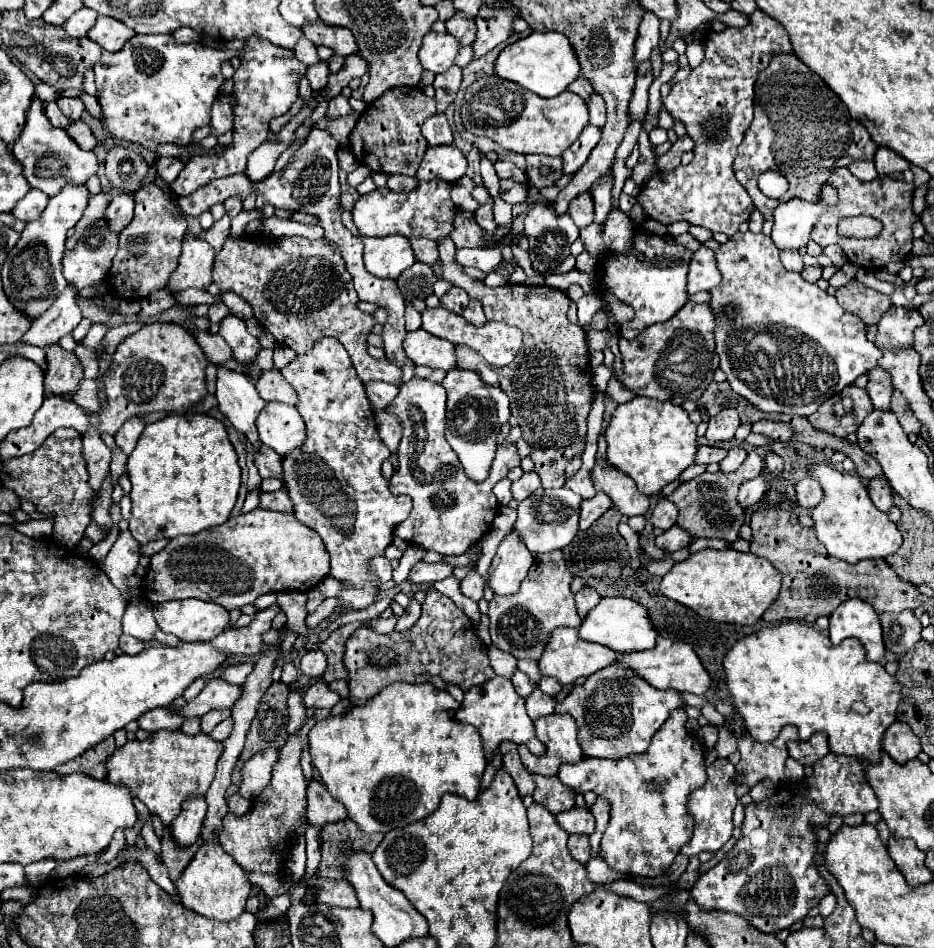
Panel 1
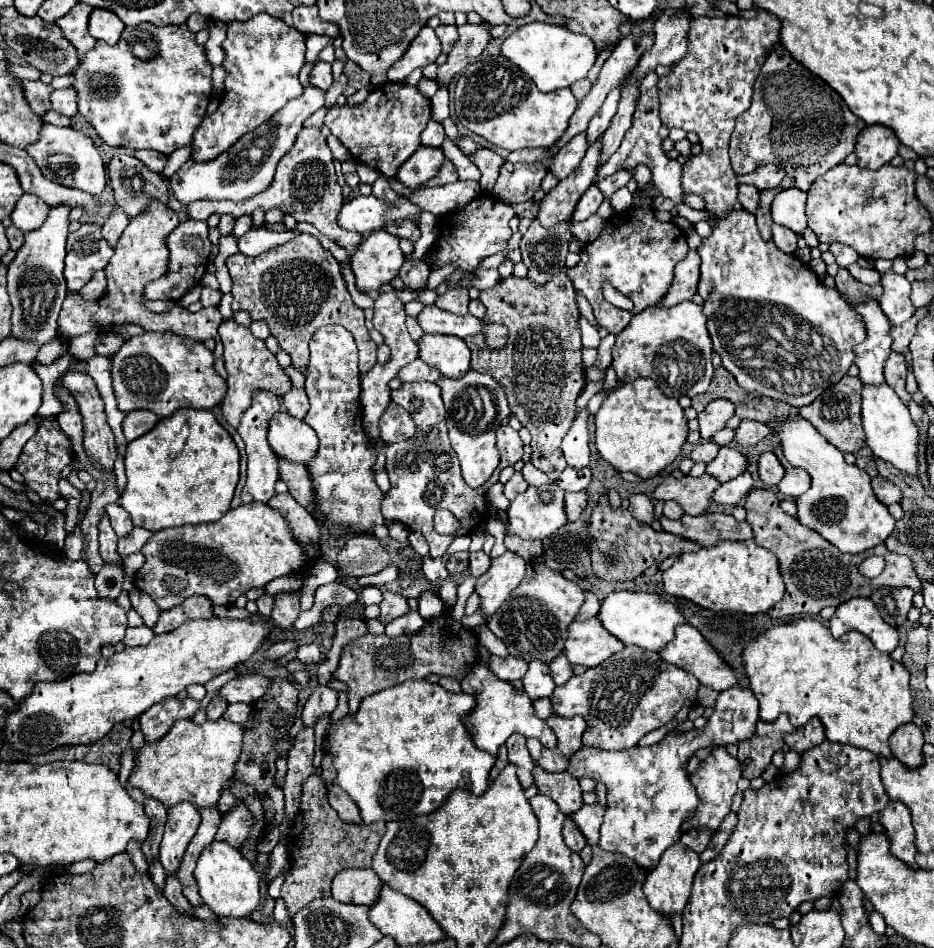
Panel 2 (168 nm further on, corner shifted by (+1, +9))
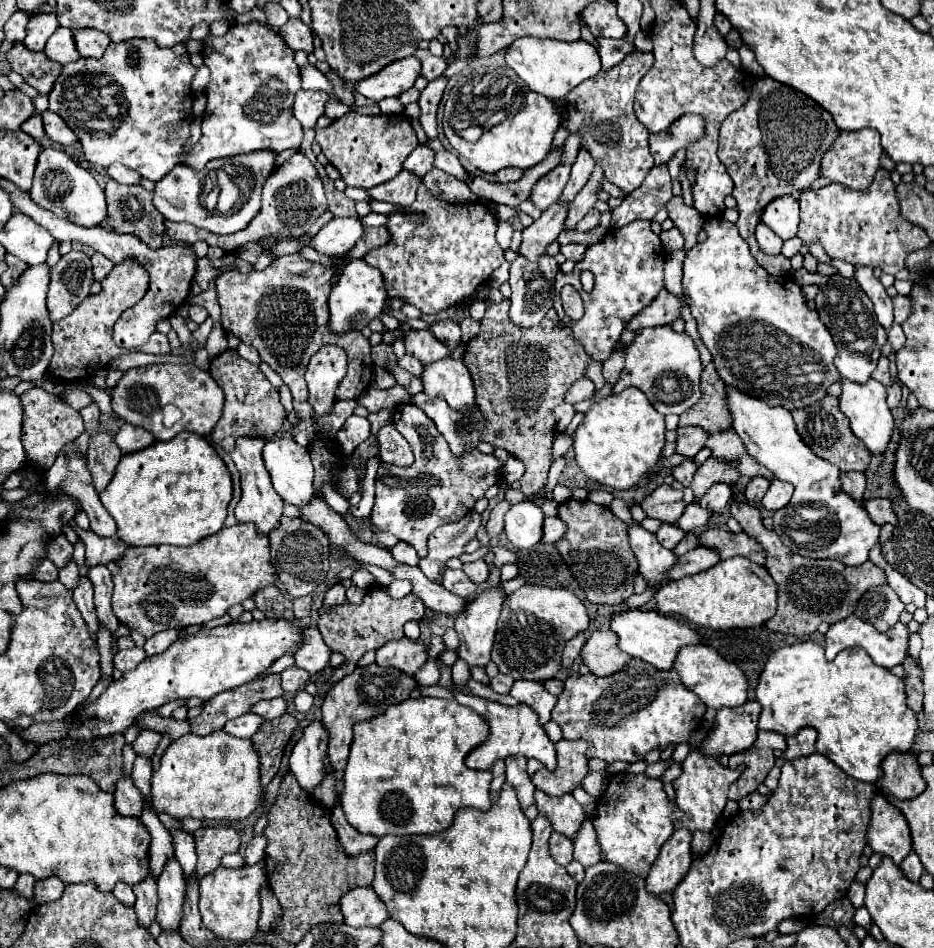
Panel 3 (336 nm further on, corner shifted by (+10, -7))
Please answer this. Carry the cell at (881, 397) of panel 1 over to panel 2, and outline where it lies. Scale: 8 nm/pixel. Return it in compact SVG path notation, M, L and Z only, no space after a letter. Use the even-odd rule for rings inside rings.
M868 300L864 306L854 308L858 314L862 314L866 324L866 340L858 344L856 352L856 366L860 368L860 380L864 384L882 384L884 382L884 362L890 356L890 324L886 324L886 316L882 316L882 310L878 302Z

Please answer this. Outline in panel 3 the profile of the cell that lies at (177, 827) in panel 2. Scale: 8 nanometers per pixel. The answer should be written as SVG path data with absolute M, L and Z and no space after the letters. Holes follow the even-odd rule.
M169 858L163 874L157 880L159 886L159 904L157 904L157 922L167 932L179 932L183 918L185 902L185 878L177 858Z

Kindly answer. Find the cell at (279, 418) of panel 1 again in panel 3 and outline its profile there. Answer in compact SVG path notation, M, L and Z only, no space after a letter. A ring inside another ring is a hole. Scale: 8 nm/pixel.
M273 438L263 448L263 460L265 460L265 466L271 474L273 488L277 490L277 494L283 498L285 504L305 506L317 494L313 490L315 472L313 472L313 464L311 464L311 458L309 458L309 450L305 446L299 446L291 438Z

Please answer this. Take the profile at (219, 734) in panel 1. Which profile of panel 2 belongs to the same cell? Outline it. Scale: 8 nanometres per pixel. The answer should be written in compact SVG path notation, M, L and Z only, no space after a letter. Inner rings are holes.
M230 704L222 718L236 724L244 724L248 720L248 714L250 714L250 704Z

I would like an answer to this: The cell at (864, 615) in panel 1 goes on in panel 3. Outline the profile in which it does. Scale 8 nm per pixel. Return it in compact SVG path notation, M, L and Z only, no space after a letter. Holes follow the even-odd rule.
M851 614L849 618L831 624L829 632L825 634L825 656L829 660L833 660L845 648L863 648L863 650L867 650L867 654L871 656L871 660L875 664L879 664L883 668L893 668L897 664L903 664L903 660L909 656L909 630L905 624L897 622L887 632L879 632L877 628L873 628L873 624Z

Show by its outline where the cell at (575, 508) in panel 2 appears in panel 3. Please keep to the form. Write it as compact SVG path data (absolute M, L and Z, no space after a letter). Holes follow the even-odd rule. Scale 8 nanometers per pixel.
M557 516L545 518L543 538L541 538L543 544L553 544L553 542L557 542L563 534L565 534L565 522L561 522L561 518L557 518Z

